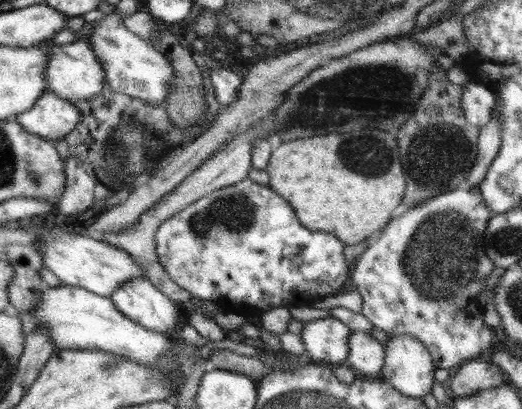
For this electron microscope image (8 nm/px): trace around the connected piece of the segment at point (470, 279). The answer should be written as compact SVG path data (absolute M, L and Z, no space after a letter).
M463 186L454 188L449 192L443 194L434 195L433 198L428 198L423 202L420 202L413 208L407 208L399 218L391 220L389 226L385 228L385 232L381 234L381 238L378 238L375 243L372 243L363 256L360 256L355 263L354 268L351 270L351 280L355 284L357 292L362 296L362 311L360 312L365 318L369 319L374 326L381 328L383 332L386 332L389 336L407 335L419 339L431 354L434 365L436 368L453 368L453 366L460 366L465 362L477 359L481 354L493 350L496 345L496 335L493 329L489 329L485 323L483 323L482 316L485 313L483 310L483 304L479 301L481 293L486 285L487 275L491 274L495 267L493 261L489 257L485 256L485 249L483 249L483 233L487 228L489 219L493 216L487 205L484 204L480 191L475 189L463 188Z

